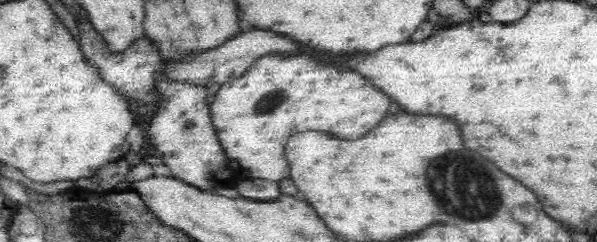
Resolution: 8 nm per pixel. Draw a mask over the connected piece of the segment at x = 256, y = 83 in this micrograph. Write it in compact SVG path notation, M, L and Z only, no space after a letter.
M268 53L268 57L256 59L244 73L244 77L226 81L220 87L212 103L212 121L232 169L242 169L244 175L254 179L258 177L280 181L290 177L290 167L284 161L282 153L288 137L294 131L314 129L332 133L340 139L356 139L378 125L378 121L388 113L388 105L388 97L384 97L384 93L380 93L376 85L368 85L368 81L364 81L360 73L352 73L348 69L332 69L332 65L316 65L312 57L280 57L280 53Z

